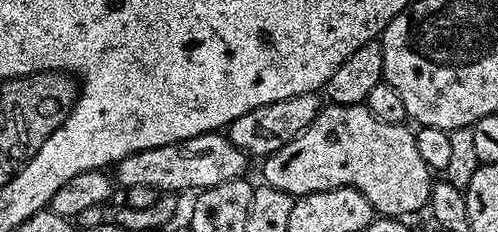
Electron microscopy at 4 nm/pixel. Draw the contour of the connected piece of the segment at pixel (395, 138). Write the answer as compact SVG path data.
M328 104L300 133L302 142L296 144L296 148L324 154L322 164L326 164L326 180L320 183L320 190L349 186L370 200L377 215L404 216L400 214L412 214L428 206L434 181L418 153L415 133L406 127L378 120L364 104Z

